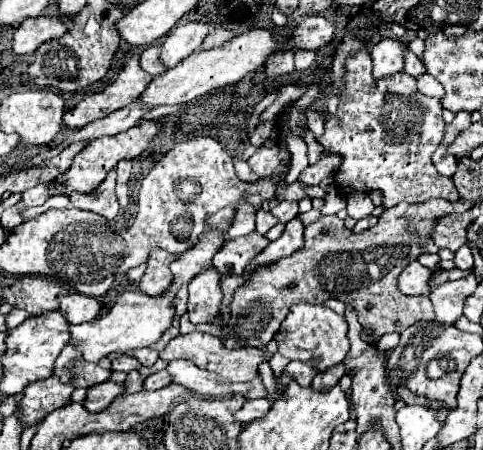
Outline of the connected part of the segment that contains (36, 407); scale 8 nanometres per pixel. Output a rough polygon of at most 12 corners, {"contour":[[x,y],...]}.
{"contour":[[58,376],[28,384],[20,400],[22,430],[68,406],[74,386]]}

